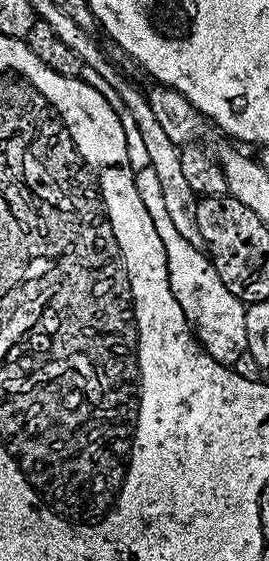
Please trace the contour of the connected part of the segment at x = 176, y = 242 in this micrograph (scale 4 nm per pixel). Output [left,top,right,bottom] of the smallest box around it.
[135,167,247,367]

